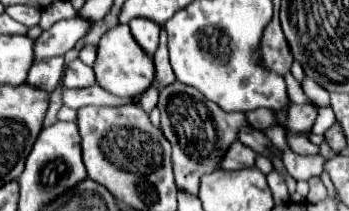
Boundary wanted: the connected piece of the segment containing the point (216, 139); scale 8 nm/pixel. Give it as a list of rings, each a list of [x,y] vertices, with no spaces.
[[[179,81],[161,89],[157,107],[161,111],[161,131],[173,147],[175,185],[181,191],[197,195],[199,179],[219,169],[229,145],[237,141],[239,129],[249,125],[247,117],[243,113],[225,113],[223,109],[219,109],[219,105],[207,101],[203,93]]]

